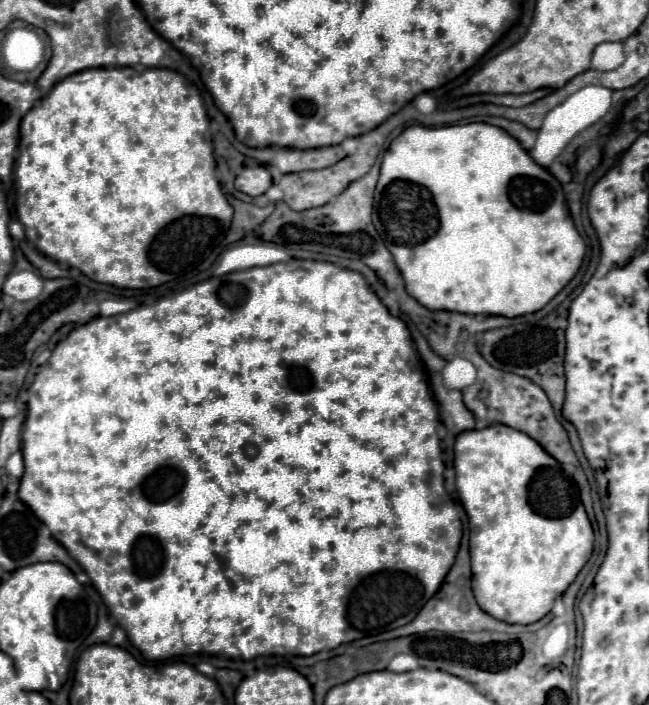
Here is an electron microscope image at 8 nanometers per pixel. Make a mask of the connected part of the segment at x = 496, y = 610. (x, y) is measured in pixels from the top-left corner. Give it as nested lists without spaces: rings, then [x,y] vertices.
[[[490,425],[484,429],[472,429],[472,431],[464,431],[456,437],[454,443],[454,469],[456,469],[456,489],[458,489],[458,499],[468,515],[468,523],[470,523],[470,563],[472,563],[472,593],[476,597],[476,603],[480,605],[480,609],[484,609],[488,615],[496,617],[498,621],[510,623],[510,625],[530,625],[540,621],[544,615],[550,613],[552,603],[570,587],[570,583],[576,579],[576,575],[580,573],[580,569],[588,563],[592,551],[594,551],[594,529],[592,523],[584,511],[584,505],[580,501],[580,495],[576,493],[576,483],[572,487],[572,481],[566,477],[562,465],[554,459],[548,457],[548,453],[544,453],[544,449],[540,449],[538,441],[532,441],[532,437],[528,437],[526,433],[520,433],[518,429],[512,429],[508,425]]]

